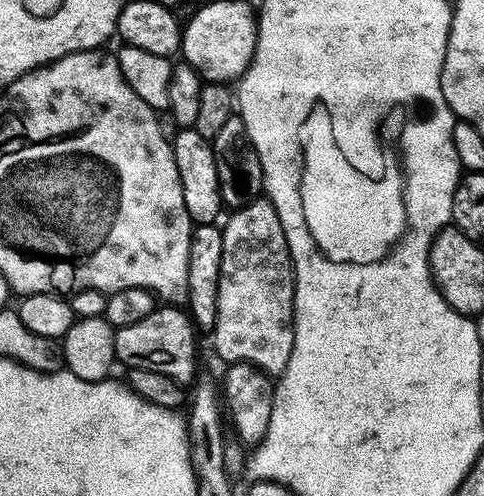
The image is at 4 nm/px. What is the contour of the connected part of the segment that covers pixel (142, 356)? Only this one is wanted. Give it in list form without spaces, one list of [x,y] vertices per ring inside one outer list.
[[[177,306],[154,307],[147,318],[139,318],[139,322],[131,322],[131,326],[123,326],[115,331],[115,354],[120,363],[125,363],[129,368],[142,368],[159,374],[167,374],[175,378],[175,382],[188,385],[189,379],[197,370],[197,336],[195,325],[188,313]]]

